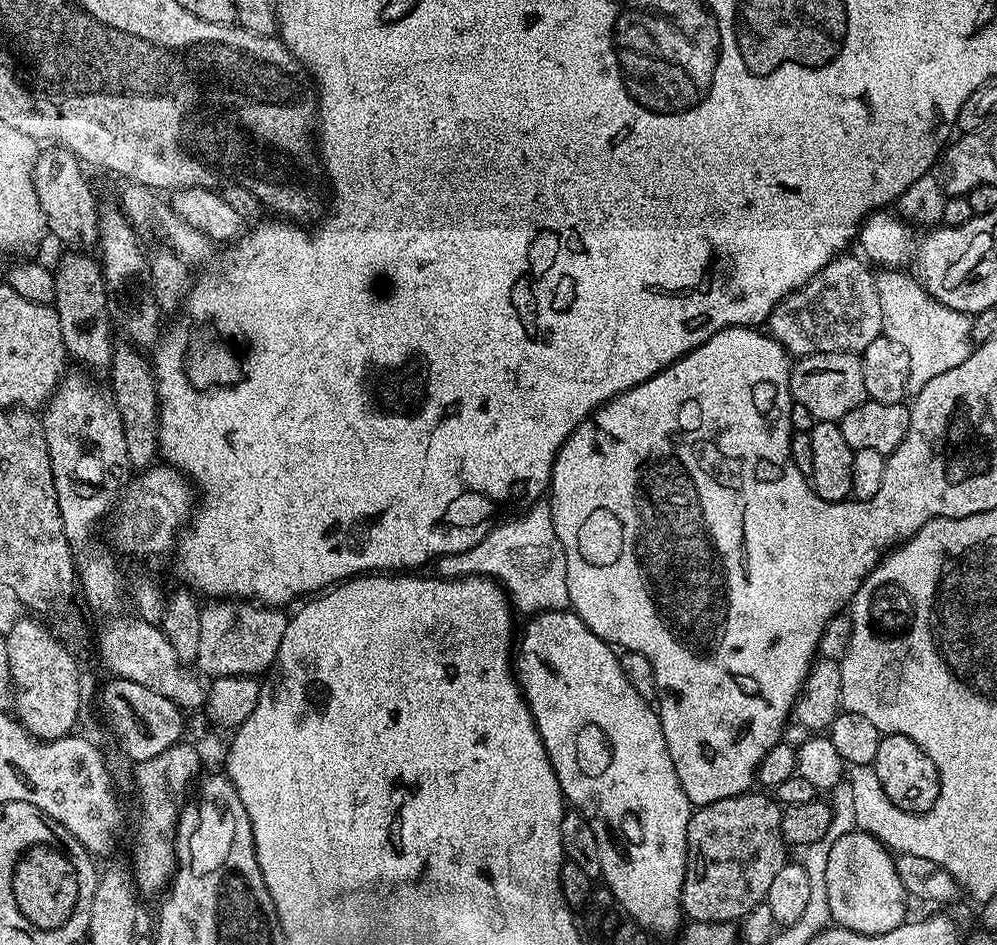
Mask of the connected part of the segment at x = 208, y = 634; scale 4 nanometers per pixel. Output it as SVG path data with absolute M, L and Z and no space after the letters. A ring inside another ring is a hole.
M216 598L205 603L198 622L195 667L208 678L259 677L267 673L276 660L278 646L282 646L282 634L286 634L288 625L288 616L280 612L283 611L279 607L265 606L243 598Z

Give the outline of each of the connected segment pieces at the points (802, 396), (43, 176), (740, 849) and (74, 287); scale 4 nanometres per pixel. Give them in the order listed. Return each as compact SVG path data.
M855 352L826 353L801 356L792 365L792 373L788 375L788 389L792 391L795 403L806 406L810 410L813 421L839 420L854 406L869 399L862 374L863 362Z
M52 150L48 157L37 159L32 167L34 194L38 194L38 206L42 206L44 222L49 233L52 232L64 244L69 244L72 250L88 250L100 238L98 222L100 211L98 203L92 197L92 190L84 178L85 169L82 161L72 152Z
M749 790L741 796L699 805L688 823L688 861L682 892L685 917L689 921L732 922L747 916L750 909L767 901L778 870L789 863L788 851L782 832L782 808L771 795Z
M68 254L60 264L60 269L55 269L56 299L54 307L58 314L58 322L62 326L62 342L64 351L72 356L85 369L112 367L112 354L114 343L114 325L108 306L110 295L107 285L104 284L104 273L101 265L88 254Z

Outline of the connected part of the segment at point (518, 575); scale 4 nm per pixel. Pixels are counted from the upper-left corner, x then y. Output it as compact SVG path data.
M541 498L529 504L513 520L489 527L486 538L474 545L469 552L441 556L439 575L444 578L483 576L499 582L515 611L535 614L538 612L563 612L570 605L570 586L566 554L552 521L552 505Z

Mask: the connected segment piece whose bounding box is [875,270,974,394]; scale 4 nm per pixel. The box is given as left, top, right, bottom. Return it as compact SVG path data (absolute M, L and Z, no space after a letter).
M880 270L875 273L878 302L882 302L883 335L902 346L910 358L910 376L907 391L915 394L938 374L962 366L972 353L972 316L967 312L950 310L938 302L923 287L911 271Z

